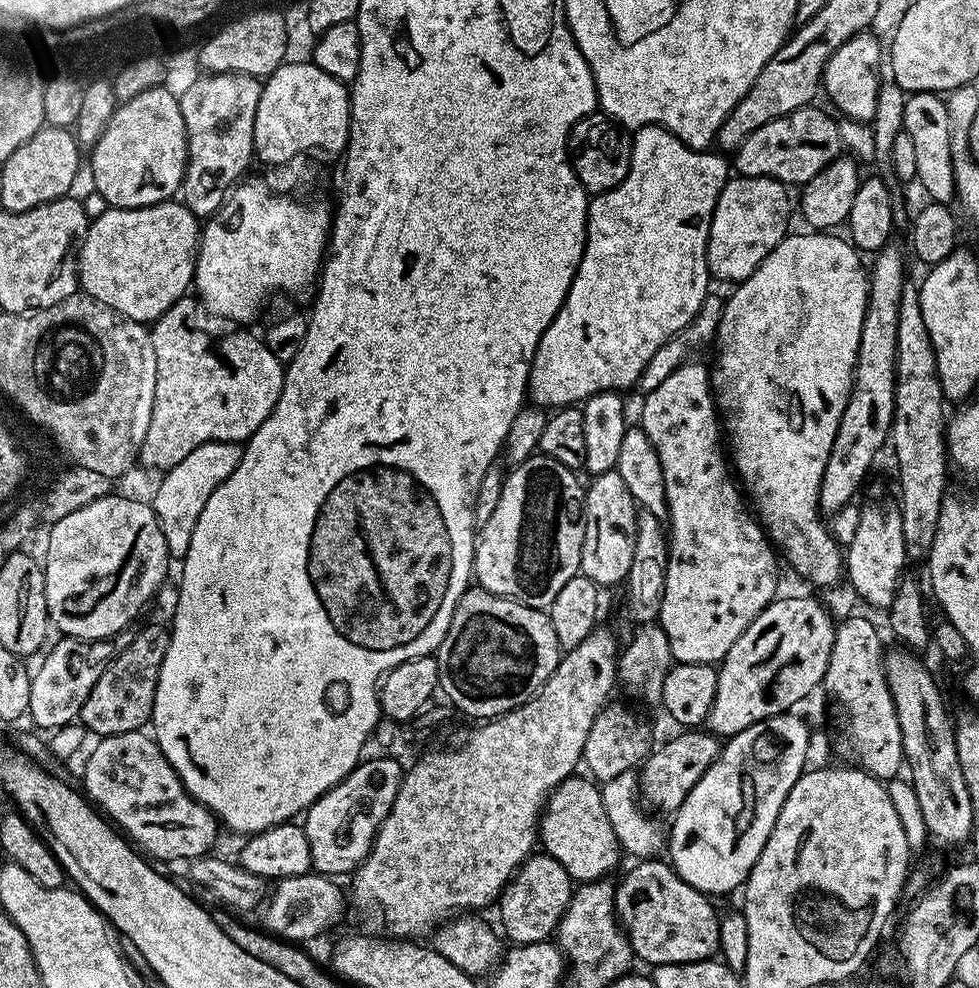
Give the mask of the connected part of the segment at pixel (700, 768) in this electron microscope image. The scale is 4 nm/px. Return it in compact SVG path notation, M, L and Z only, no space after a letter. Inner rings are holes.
M680 730L673 740L668 740L664 745L657 747L655 751L644 760L639 769L638 792L644 795L643 803L648 803L649 813L657 812L658 815L667 817L682 806L686 794L710 770L710 766L718 758L722 747L721 737L712 735L707 730Z

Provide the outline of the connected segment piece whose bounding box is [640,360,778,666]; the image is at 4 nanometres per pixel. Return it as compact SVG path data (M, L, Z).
M690 360L679 367L673 374L666 378L665 382L656 387L652 392L645 395L645 402L642 406L642 421L640 427L647 434L652 442L656 444L659 452L659 458L662 462L663 477L666 481L666 496L668 504L668 562L665 574L665 588L663 592L663 600L660 606L660 615L658 623L664 628L669 636L670 650L672 651L673 661L681 664L711 664L719 665L724 655L730 650L730 646L734 646L734 642L738 642L738 638L742 634L742 630L746 630L746 626L750 626L750 622L754 622L754 618L765 608L766 605L772 603L777 595L776 586L778 584L778 566L774 562L774 548L771 541L767 537L767 533L759 525L759 521L749 512L747 505L742 504L740 496L741 491L734 481L733 475L728 467L724 446L722 443L722 432L720 429L719 413L715 408L715 397L711 392L711 373L709 367L705 364L698 364Z

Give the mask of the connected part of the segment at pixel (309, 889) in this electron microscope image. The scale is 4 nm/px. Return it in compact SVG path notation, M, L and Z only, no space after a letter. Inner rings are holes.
M310 871L305 876L286 876L275 881L266 901L263 927L289 941L304 942L323 934L344 916L346 892L339 888L333 877Z

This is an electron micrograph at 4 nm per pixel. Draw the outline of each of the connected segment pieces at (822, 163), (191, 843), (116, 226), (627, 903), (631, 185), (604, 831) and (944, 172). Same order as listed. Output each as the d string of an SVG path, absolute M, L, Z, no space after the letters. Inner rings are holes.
M816 107L800 108L796 112L791 112L789 116L783 116L774 122L766 122L766 126L754 130L754 134L750 134L750 138L746 138L746 142L742 142L742 146L734 153L735 171L741 176L769 176L780 180L785 186L808 184L810 178L814 178L814 174L821 172L830 161L836 159L842 152L837 121Z
M147 731L114 734L97 739L95 743L96 749L89 754L88 761L84 764L83 791L89 801L93 805L99 806L103 815L117 829L126 833L129 841L139 845L149 857L157 856L160 860L191 862L199 856L209 855L215 849L212 847L216 844L216 835L222 832L220 821L216 819L216 815L205 804L199 804L184 789L184 783L181 782L176 771L170 766L166 754L162 754L162 750L156 745L155 739Z
M175 199L163 200L161 204L151 204L141 208L113 208L109 206L104 214L97 216L89 223L88 233L85 234L83 242L78 246L76 271L78 273L79 287L82 289L83 295L93 296L95 300L110 306L110 310L118 310L118 314L122 314L126 318L141 322L154 322L162 313L170 310L170 306L174 306L174 302L181 300L189 289L193 287L196 274L196 250L200 243L201 231L201 221L183 202L177 202Z
M640 858L635 861L636 864L624 876L624 881L619 881L618 895L616 898L616 911L620 918L620 923L625 932L628 933L628 941L632 943L632 954L637 961L645 960L648 966L655 966L657 964L693 964L699 960L711 960L719 953L719 928L722 919L721 913L716 913L716 908L711 899L704 892L694 890L694 886L690 886L681 878L679 874L672 869L671 863L664 858Z
M647 124L632 132L632 161L626 178L616 188L593 195L589 199L588 230L584 238L584 253L580 259L580 265L576 271L576 276L572 280L570 290L554 318L554 322L550 322L546 334L542 334L542 338L538 342L536 353L530 366L527 395L533 405L545 410L559 410L579 405L599 392L623 393L624 388L635 389L639 385L642 370L646 370L646 362L650 362L650 358L654 358L655 352L663 344L668 343L672 337L678 335L699 314L702 302L710 295L710 288L708 288L708 280L710 281L708 271L710 218L714 214L718 194L722 194L722 190L729 178L729 157L719 151L697 150L686 146L675 134L663 128L660 124Z
M573 774L550 793L540 814L538 829L538 840L543 851L557 859L576 882L611 877L622 857L616 831L614 826L610 826L606 806L602 806L600 788L591 779L585 779L580 774Z
M912 94L905 102L903 131L914 138L918 150L918 174L916 180L924 187L929 201L951 205L956 193L954 166L950 150L949 116L945 101L936 94Z

